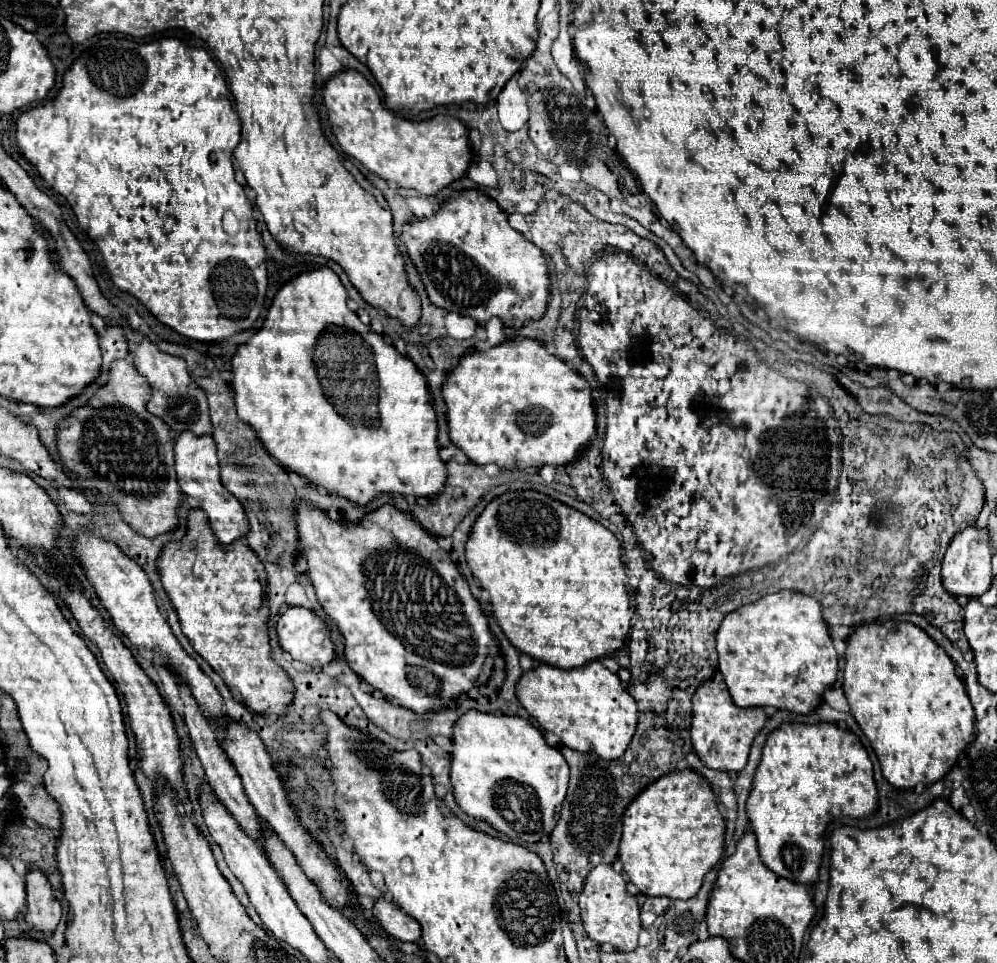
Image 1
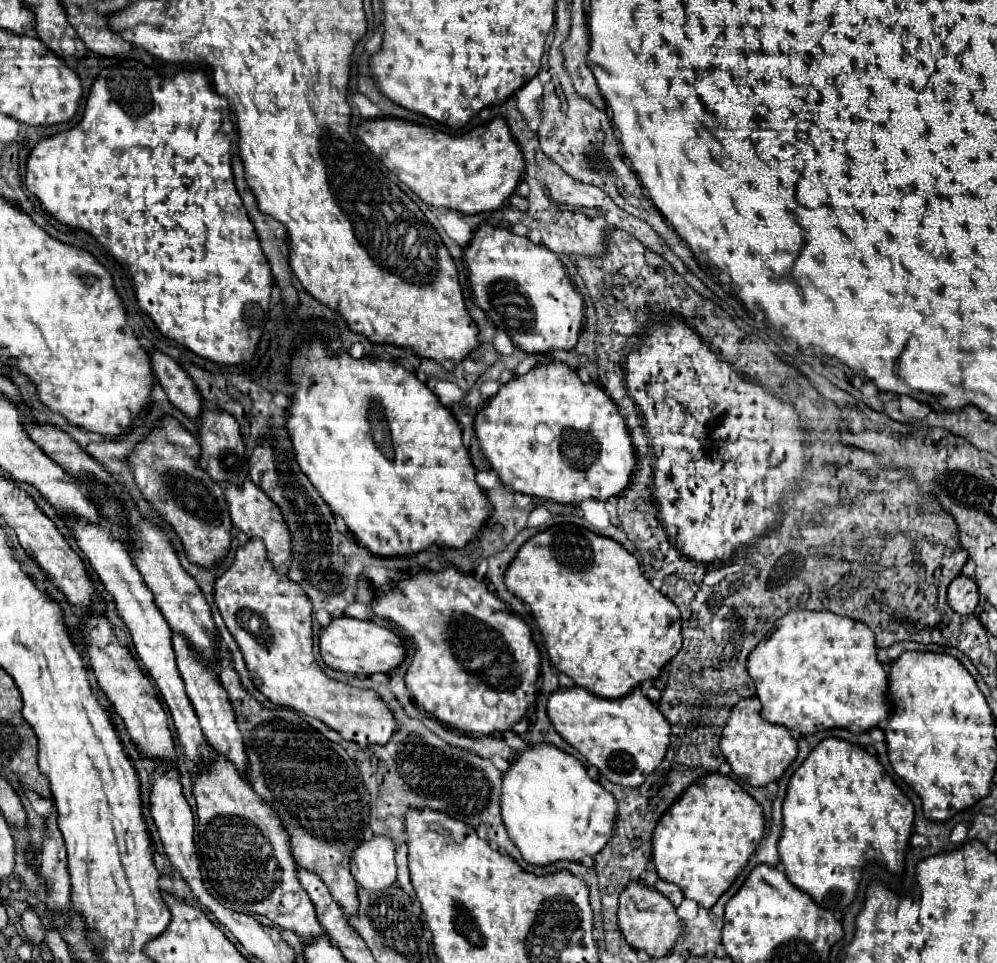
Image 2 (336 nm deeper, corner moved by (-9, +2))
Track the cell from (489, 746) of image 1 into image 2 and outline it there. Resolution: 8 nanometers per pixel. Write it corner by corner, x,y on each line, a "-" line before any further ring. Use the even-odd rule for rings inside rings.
532,745
530,749
518,753
510,763
510,771
502,779
502,817
510,839
518,845
526,863
536,867
546,867
558,861
584,861
584,857
594,857
602,851
610,837
614,835
614,823
618,817
618,807
614,797
582,767
574,757
556,749
554,745

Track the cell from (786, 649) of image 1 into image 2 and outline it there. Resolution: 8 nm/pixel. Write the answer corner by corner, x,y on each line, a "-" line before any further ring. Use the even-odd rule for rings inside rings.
796,609
776,621
776,631
762,639
748,657
748,673
762,701
762,717
800,735
824,729
864,733
892,713
888,675
878,661
874,631
862,621
830,611

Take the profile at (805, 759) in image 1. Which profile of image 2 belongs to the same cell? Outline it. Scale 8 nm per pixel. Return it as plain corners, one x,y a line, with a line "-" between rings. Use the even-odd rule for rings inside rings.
834,737
822,741
792,775
782,813
784,827
778,851
784,873
800,891
808,893
818,905
822,905
822,909
842,915
856,899
862,869
872,861
896,877
904,871
904,857
914,825
914,805
886,773
880,761
854,743

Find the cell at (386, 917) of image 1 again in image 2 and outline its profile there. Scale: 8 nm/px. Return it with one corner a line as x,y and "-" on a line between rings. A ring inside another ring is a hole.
372,835
350,855
350,869
356,883
368,891
386,891
396,881
394,841
384,835

